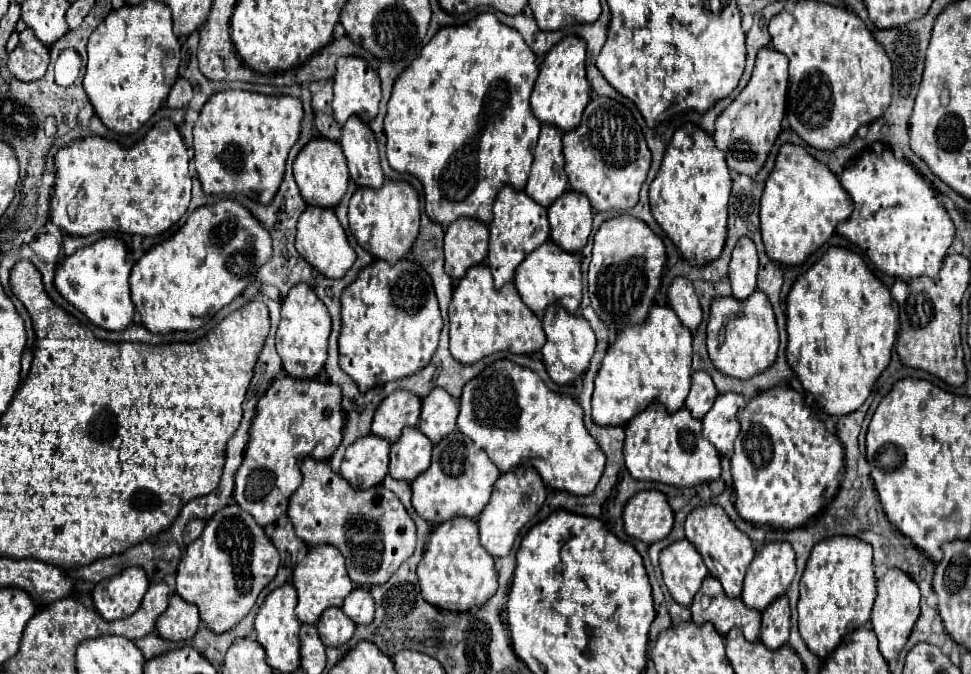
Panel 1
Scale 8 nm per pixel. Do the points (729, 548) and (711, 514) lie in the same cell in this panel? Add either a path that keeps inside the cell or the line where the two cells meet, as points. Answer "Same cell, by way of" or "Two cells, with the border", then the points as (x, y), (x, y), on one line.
Same cell, by way of (730, 546), (725, 540)

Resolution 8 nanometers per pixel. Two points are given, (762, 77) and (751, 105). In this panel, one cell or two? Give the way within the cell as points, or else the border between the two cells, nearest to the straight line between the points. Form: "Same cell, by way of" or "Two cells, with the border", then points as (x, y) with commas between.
Same cell, by way of (759, 110), (752, 108)

